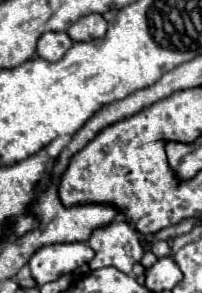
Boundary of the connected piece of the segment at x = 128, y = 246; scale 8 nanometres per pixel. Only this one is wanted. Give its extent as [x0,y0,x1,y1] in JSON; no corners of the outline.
[87,217,143,273]

